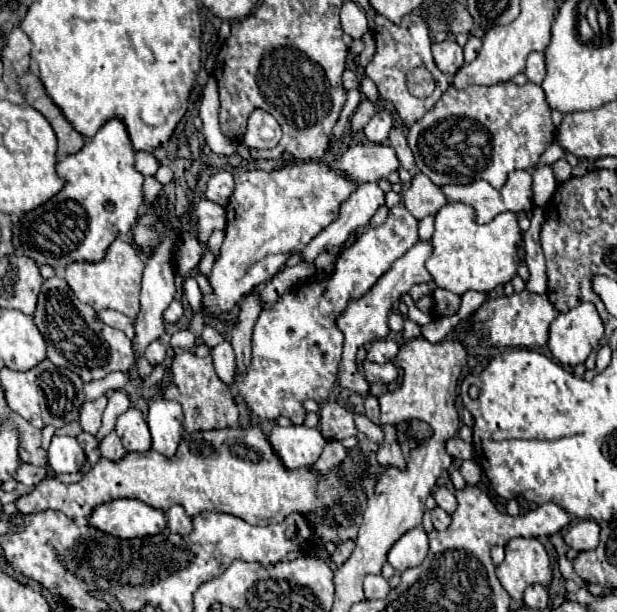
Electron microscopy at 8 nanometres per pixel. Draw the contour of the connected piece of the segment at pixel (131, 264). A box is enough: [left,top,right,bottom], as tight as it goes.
[65,239,143,317]

